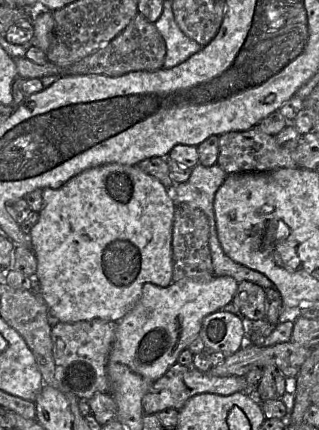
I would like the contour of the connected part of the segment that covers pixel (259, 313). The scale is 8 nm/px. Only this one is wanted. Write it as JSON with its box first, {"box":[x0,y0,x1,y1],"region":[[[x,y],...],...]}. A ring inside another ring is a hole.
{"box":[232,281,266,321],"region":[[[249,281],[238,282],[232,303],[251,321],[266,319],[265,289]]]}

